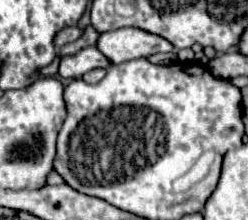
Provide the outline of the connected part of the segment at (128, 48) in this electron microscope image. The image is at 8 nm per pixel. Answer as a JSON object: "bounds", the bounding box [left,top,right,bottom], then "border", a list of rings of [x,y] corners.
{"bounds":[97,28,175,62],"border":[[[119,28],[103,32],[99,36],[97,48],[113,62],[129,62],[137,58],[147,58],[157,52],[173,52],[175,46],[157,34],[149,34],[139,28]]]}

